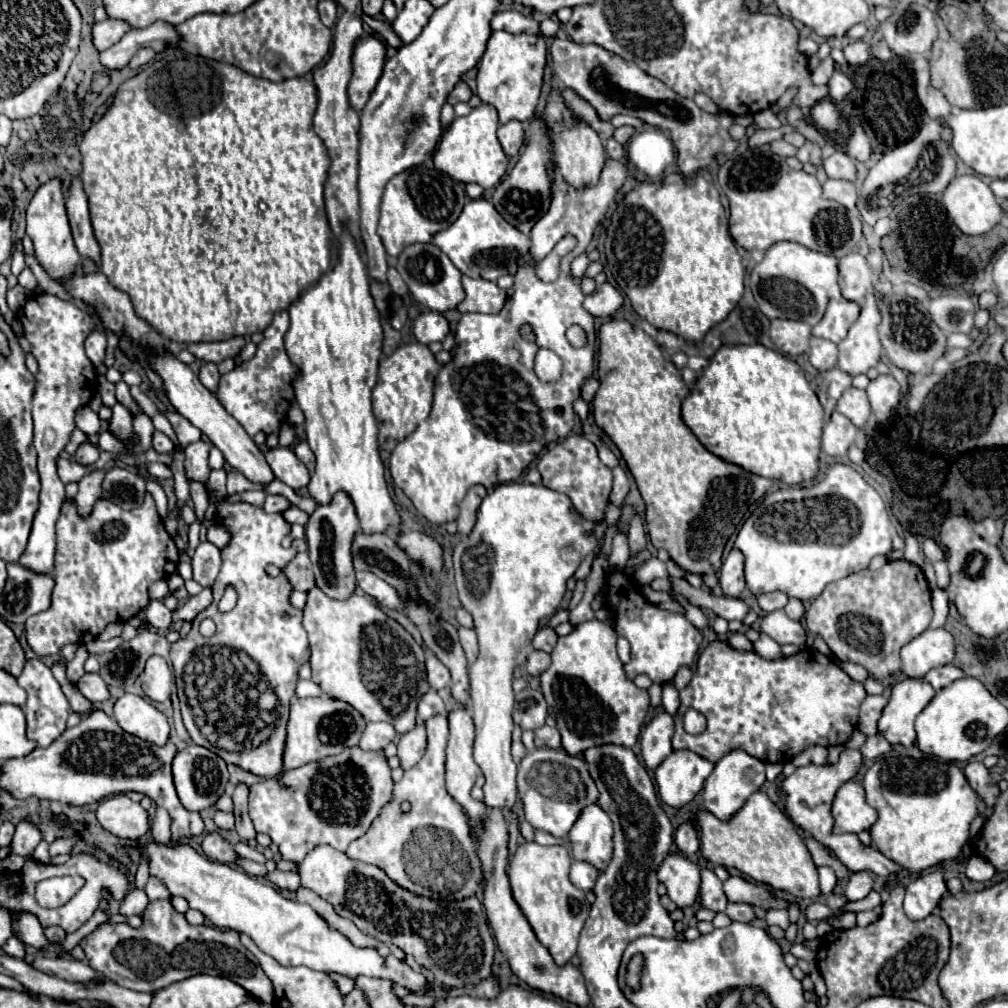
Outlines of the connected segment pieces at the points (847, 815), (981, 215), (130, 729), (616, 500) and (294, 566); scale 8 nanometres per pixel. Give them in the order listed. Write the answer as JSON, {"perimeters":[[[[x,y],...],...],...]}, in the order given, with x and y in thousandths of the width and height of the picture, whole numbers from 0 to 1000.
{"perimeters":[[[[839,775],[831,783],[825,799],[825,809],[829,814],[829,826],[853,826],[863,822],[871,813],[869,805],[859,797],[857,781],[849,775]]],[[[970,174],[946,176],[935,193],[935,203],[948,225],[960,233],[980,231],[994,215],[984,188]]],[[[123,688],[113,697],[115,717],[129,729],[135,729],[153,739],[165,739],[169,729],[169,719],[163,707],[151,701],[143,691],[133,688]]],[[[609,463],[609,485],[607,485],[605,497],[615,503],[621,491],[623,491],[623,472],[617,463]]],[[[296,549],[282,564],[290,584],[294,586],[306,586],[310,584],[312,578],[312,568],[310,568],[310,559],[306,555],[306,549]]]]}

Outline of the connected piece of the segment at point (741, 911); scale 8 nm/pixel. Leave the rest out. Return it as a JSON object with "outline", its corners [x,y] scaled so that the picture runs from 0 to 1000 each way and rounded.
{"outline":[[[722,896],[718,904],[726,914],[736,914],[736,916],[746,916],[750,912],[746,898],[740,896]]]}

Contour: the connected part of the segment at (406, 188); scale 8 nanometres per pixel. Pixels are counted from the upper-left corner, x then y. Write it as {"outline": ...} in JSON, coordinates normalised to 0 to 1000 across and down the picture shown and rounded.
{"outline":[[[415,164],[395,172],[389,176],[389,180],[385,180],[379,193],[375,233],[379,235],[383,251],[387,255],[395,255],[403,245],[411,241],[427,241],[433,231],[444,227],[448,219],[452,219],[452,215],[458,211],[460,201],[460,182],[450,180],[431,166]]]}

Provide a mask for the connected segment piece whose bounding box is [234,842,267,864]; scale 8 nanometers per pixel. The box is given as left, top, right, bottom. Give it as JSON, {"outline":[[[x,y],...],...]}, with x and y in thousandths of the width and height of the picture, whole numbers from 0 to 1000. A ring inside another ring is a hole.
{"outline":[[[235,836],[234,838],[232,838],[232,843],[235,845],[235,847],[240,847],[240,850],[244,852],[248,852],[250,854],[261,857],[265,854],[265,852],[259,845],[248,840],[245,836]]]}

